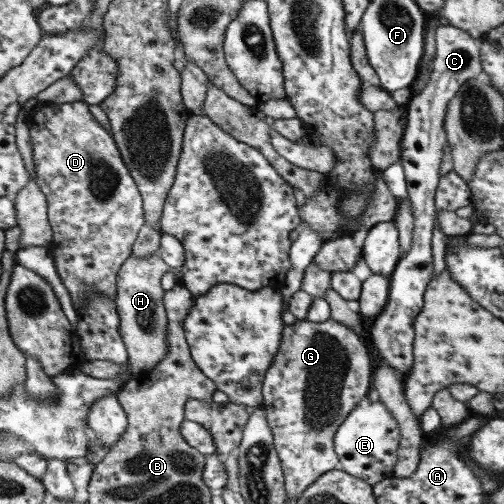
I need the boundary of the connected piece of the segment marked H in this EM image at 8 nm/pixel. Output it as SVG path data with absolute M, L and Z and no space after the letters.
M156 252L138 258L138 256L129 255L119 267L116 272L116 296L114 303L116 304L116 311L119 317L118 333L125 345L128 360L130 362L130 370L133 375L140 372L148 372L158 364L159 360L166 355L167 343L166 343L166 316L164 306L162 305L162 294L164 290L161 289L159 279L163 276L164 272L171 271Z

